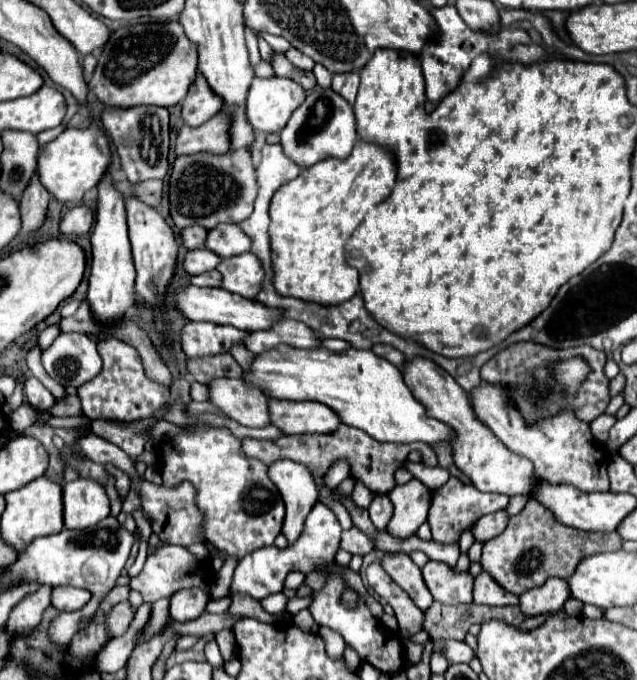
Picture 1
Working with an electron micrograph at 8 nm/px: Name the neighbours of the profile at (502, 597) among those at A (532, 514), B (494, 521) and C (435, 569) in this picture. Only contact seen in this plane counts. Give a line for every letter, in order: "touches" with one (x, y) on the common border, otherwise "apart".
A: touches (498, 584)
B: apart
C: touches (472, 589)

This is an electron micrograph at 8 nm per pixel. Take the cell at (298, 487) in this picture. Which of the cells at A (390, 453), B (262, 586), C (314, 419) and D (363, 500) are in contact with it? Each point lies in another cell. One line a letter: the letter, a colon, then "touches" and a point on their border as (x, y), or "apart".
A: touches (295, 462)
B: touches (303, 524)
C: apart
D: apart

